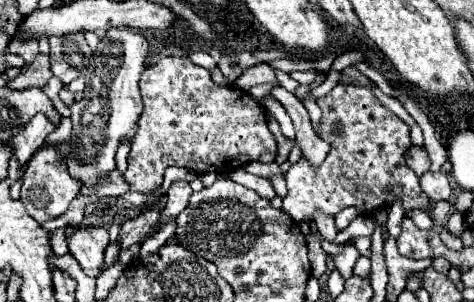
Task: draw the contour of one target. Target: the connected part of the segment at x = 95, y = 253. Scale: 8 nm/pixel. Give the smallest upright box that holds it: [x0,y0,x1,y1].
[68,227,108,279]

